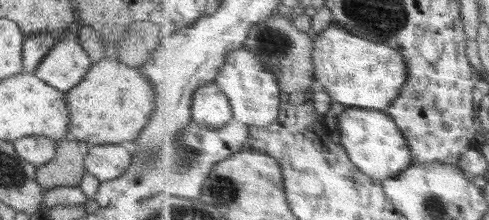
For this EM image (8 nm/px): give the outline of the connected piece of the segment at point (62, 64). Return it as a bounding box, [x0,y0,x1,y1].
[34,35,92,92]

